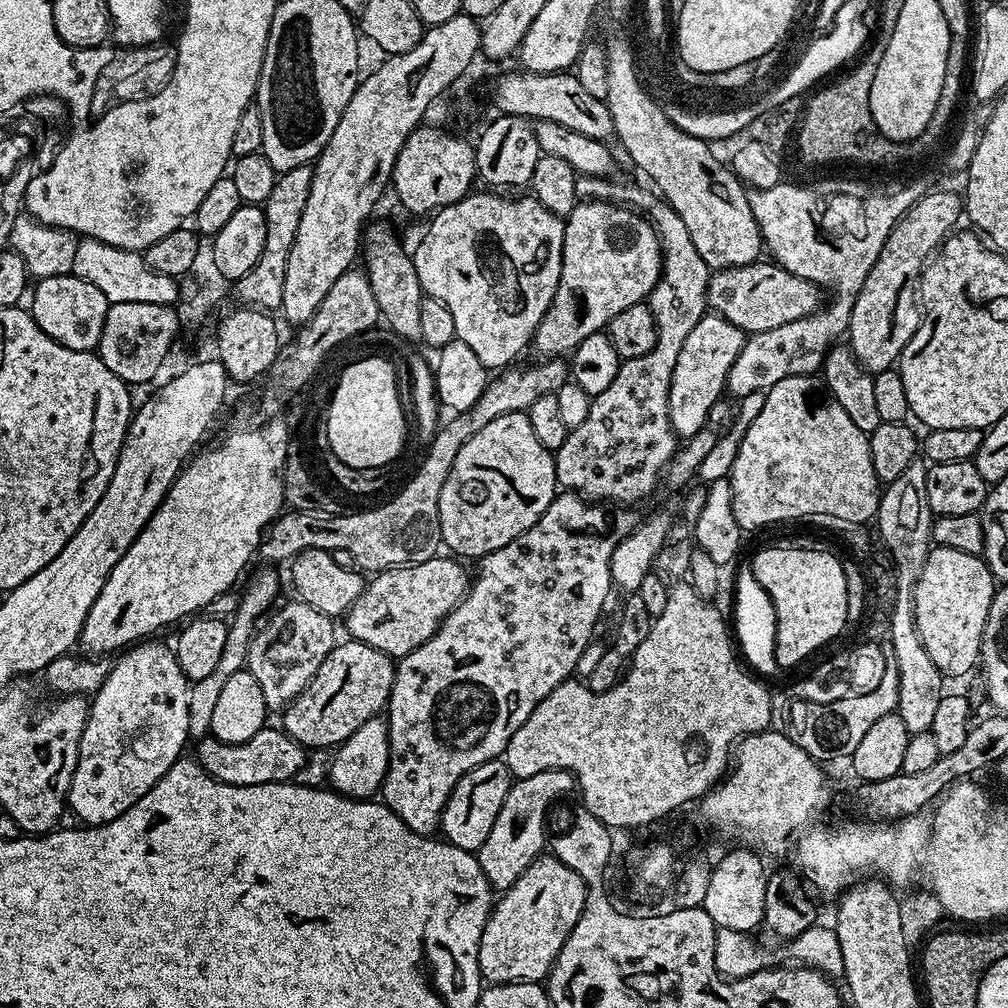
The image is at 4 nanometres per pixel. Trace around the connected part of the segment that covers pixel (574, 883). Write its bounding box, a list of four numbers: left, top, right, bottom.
[478,854,589,984]

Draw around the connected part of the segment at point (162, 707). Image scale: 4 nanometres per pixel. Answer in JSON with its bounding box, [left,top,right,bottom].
[66,642,190,826]

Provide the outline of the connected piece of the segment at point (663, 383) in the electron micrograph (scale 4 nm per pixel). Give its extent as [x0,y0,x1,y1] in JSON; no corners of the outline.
[554,202,709,506]

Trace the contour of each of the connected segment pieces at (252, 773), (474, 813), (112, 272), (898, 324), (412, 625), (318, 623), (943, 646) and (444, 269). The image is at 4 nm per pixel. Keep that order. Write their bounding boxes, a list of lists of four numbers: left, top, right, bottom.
[[194,726,306,786],[440,758,513,853],[71,237,179,306],[846,191,962,374],[346,554,470,658],[246,598,338,710],[913,546,997,678],[411,191,564,370]]

